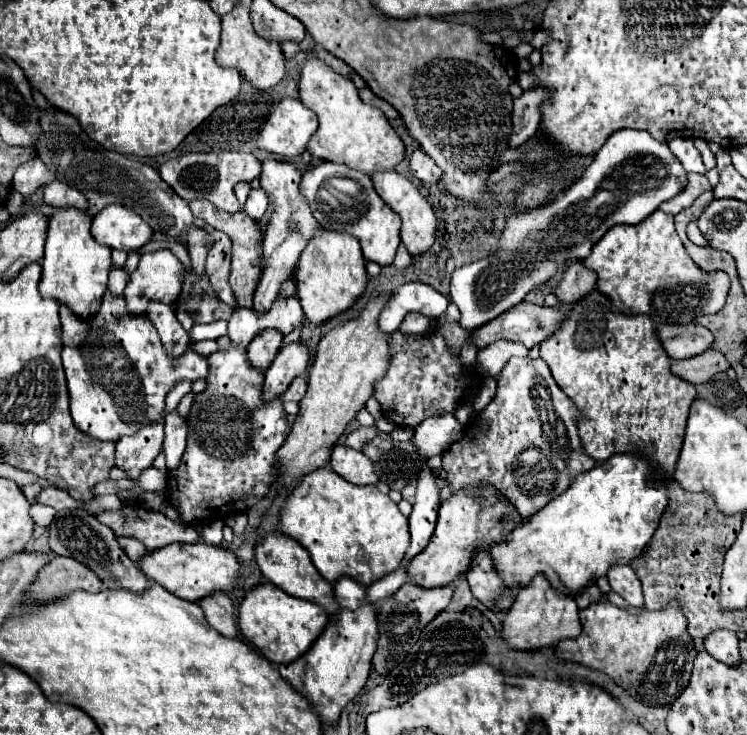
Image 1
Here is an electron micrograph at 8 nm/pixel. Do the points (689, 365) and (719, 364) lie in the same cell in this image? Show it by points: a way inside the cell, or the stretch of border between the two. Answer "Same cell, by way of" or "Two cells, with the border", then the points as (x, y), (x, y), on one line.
Same cell, by way of (720, 357), (722, 363)

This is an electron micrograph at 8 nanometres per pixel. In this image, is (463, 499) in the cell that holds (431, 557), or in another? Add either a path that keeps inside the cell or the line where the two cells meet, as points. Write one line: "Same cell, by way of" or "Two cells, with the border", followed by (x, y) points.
Same cell, by way of (443, 547), (456, 510)

